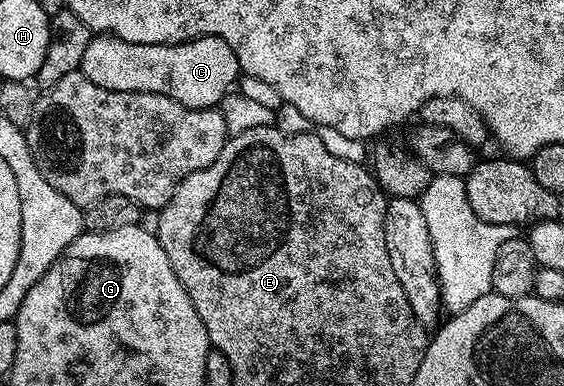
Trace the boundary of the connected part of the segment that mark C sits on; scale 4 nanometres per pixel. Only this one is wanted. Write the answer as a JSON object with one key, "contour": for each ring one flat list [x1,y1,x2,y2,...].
{"contour":[[97,34,83,54,79,71,95,86,163,94,188,108,217,108,234,91,242,75,235,50,218,36,201,36,181,44,136,44,118,36]]}

